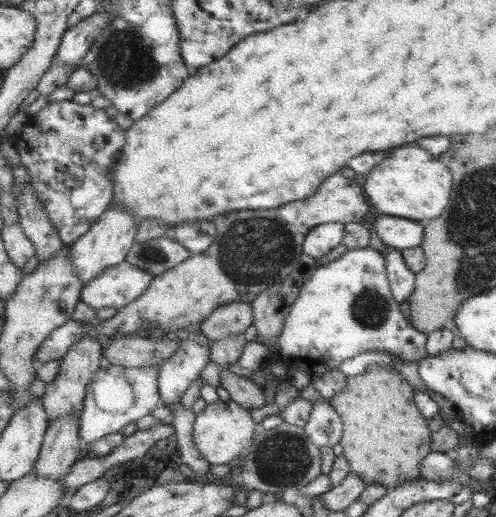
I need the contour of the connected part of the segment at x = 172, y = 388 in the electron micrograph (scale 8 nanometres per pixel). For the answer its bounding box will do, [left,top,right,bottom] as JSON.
[160,330,214,406]

